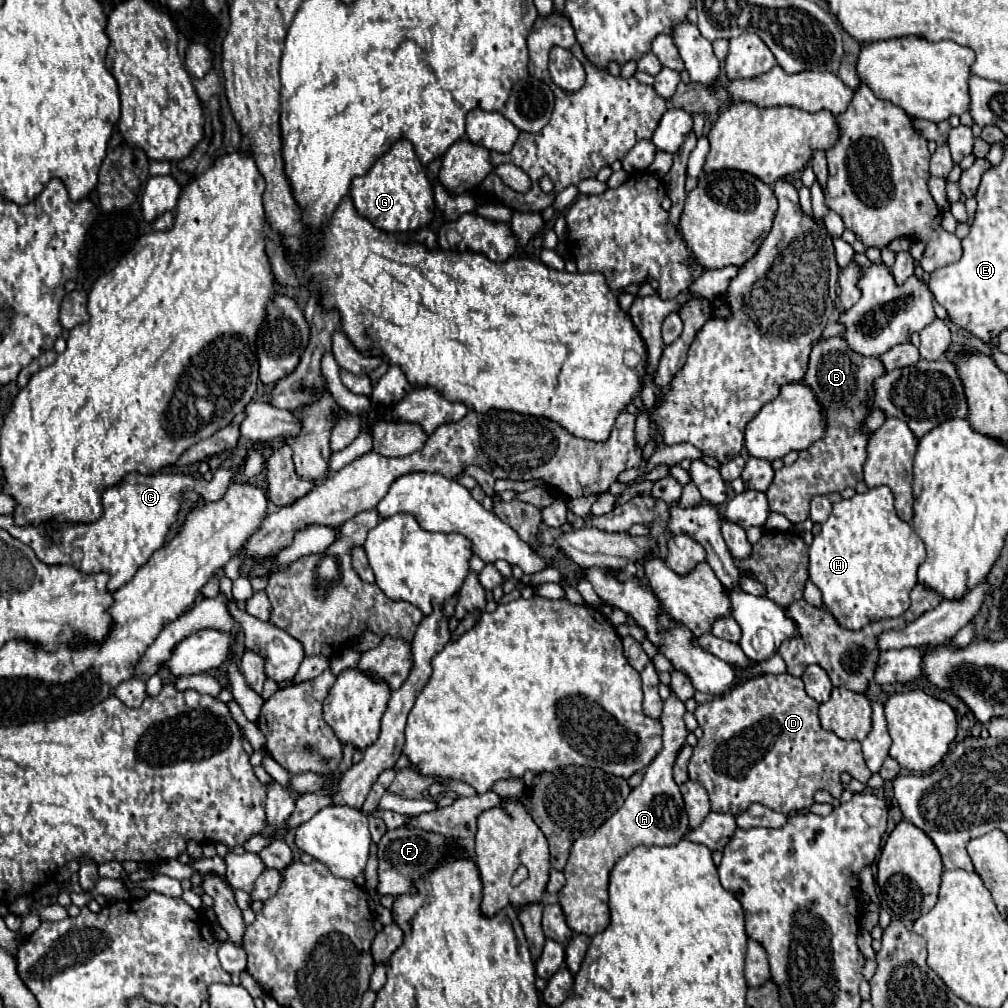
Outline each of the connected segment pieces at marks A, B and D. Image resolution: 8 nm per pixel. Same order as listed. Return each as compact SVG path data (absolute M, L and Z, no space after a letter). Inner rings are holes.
M674 693L664 701L660 715L664 727L664 747L660 755L648 765L646 775L638 787L634 787L624 801L624 805L590 837L580 837L574 841L568 865L564 869L566 885L558 893L560 905L566 913L566 921L572 931L584 935L596 935L608 927L608 877L618 859L628 855L634 847L642 845L676 845L688 829L688 815L684 809L682 793L672 779L672 765L678 751L686 745L688 729L684 725L684 701Z
M830 337L826 341L816 341L812 345L804 383L816 393L816 401L820 401L820 407L824 409L824 437L820 441L814 441L808 449L800 451L795 463L784 465L780 471L774 473L774 481L766 491L770 511L782 513L788 521L792 521L796 525L796 523L802 523L808 519L810 497L828 495L832 491L842 493L846 487L854 487L858 481L862 481L866 445L870 439L870 431L866 431L864 425L866 425L866 417L872 413L870 405L868 405L868 397L872 397L872 381L876 381L876 377L882 377L884 373L886 373L886 369L878 357L864 357L864 355L852 351L842 337Z
M788 673L754 677L732 689L728 695L714 697L712 701L698 705L694 715L704 731L704 737L698 739L698 745L694 747L688 763L688 773L690 779L698 781L708 791L712 811L716 813L730 813L738 817L752 803L762 803L778 813L788 815L796 809L810 807L818 789L830 791L832 797L840 799L842 773L850 773L862 783L866 783L872 775L862 759L860 743L844 741L834 733L822 729L818 719L818 703L806 695L802 679Z

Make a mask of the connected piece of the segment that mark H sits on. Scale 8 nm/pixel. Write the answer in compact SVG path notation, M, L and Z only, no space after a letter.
M882 485L834 503L808 555L810 581L822 591L826 609L842 627L856 631L878 619L900 617L910 607L910 591L918 583L916 571L926 549L914 527L896 515L894 495Z

